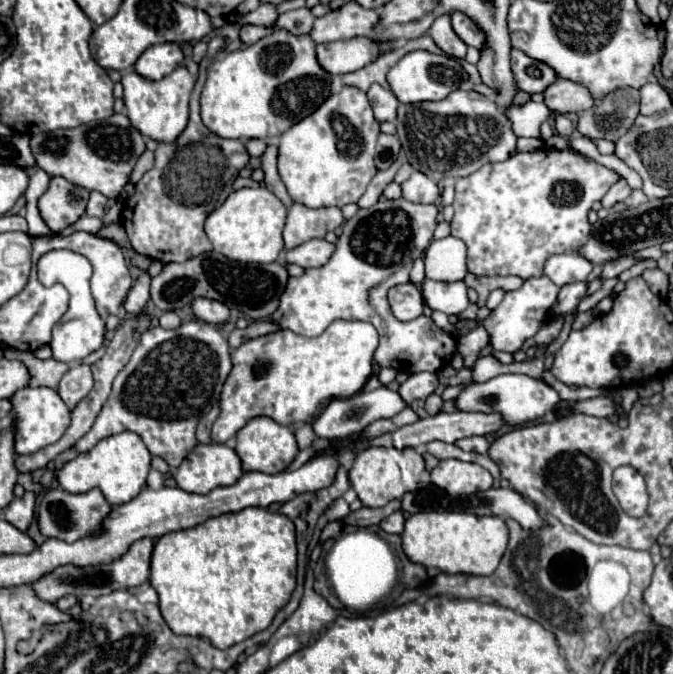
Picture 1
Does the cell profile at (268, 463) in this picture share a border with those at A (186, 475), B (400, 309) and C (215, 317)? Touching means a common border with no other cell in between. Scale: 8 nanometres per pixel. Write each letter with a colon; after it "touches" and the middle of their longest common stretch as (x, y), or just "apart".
A: touches (239, 457)
B: apart
C: apart

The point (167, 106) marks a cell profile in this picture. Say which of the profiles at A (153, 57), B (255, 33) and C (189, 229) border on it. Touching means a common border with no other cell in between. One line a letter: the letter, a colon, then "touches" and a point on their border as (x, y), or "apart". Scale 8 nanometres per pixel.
A: touches (158, 78)
B: apart
C: touches (188, 116)

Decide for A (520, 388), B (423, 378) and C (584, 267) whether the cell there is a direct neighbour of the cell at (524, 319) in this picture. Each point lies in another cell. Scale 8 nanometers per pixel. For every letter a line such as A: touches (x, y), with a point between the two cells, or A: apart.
A: apart
B: apart
C: touches (552, 280)

